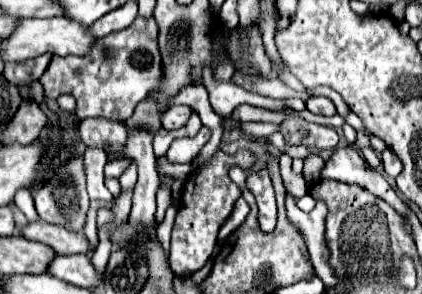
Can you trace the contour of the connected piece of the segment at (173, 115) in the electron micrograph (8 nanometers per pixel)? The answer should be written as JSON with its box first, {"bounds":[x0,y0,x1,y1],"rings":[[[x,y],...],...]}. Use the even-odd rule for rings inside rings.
{"bounds":[160,106,192,130],"rings":[[[170,106],[168,110],[164,110],[164,116],[160,118],[162,128],[166,128],[166,130],[180,128],[180,126],[184,126],[188,122],[190,114],[192,114],[190,106]]]}

